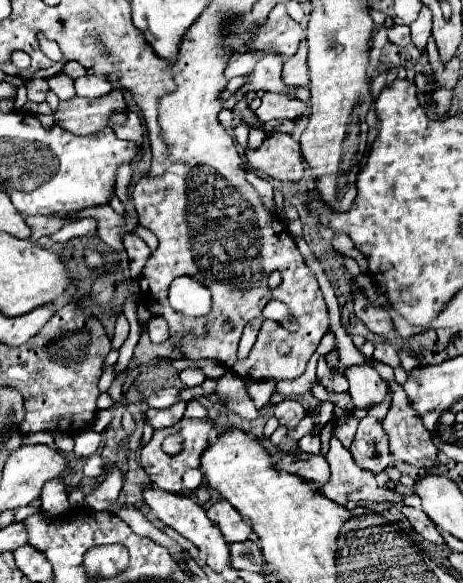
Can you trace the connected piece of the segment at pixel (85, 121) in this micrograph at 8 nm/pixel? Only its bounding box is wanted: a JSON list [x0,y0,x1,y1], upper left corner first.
[55,90,125,134]

